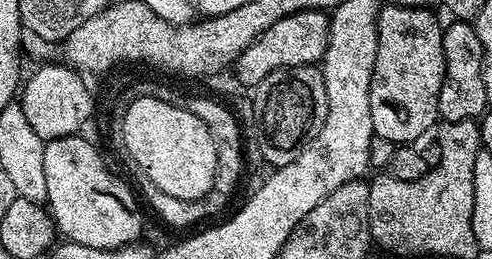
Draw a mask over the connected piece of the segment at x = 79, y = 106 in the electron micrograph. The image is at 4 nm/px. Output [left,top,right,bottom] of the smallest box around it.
[20,63,94,141]

